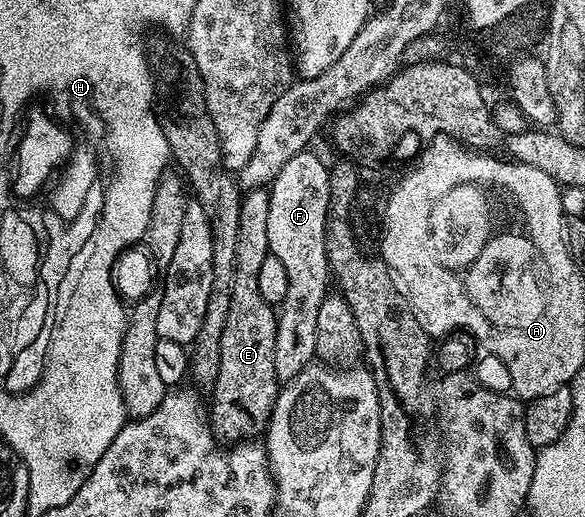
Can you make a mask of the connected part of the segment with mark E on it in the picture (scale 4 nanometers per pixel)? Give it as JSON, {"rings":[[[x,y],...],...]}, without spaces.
{"rings":[[[252,188],[249,192],[245,191],[240,198],[240,213],[238,214],[238,250],[234,254],[234,294],[230,297],[230,314],[226,317],[226,327],[222,330],[222,362],[218,366],[218,378],[216,383],[211,385],[210,392],[212,392],[212,408],[210,404],[210,423],[212,425],[212,435],[216,437],[217,441],[225,442],[240,442],[245,438],[256,436],[265,431],[268,427],[268,420],[272,417],[272,407],[276,405],[276,395],[281,390],[281,381],[276,378],[276,371],[274,370],[274,338],[276,337],[276,318],[278,315],[277,309],[273,305],[266,302],[266,298],[262,298],[262,294],[258,294],[258,269],[262,267],[262,261],[270,254],[268,251],[268,239],[266,238],[266,217],[270,215],[270,202],[268,201],[269,189]]]}

